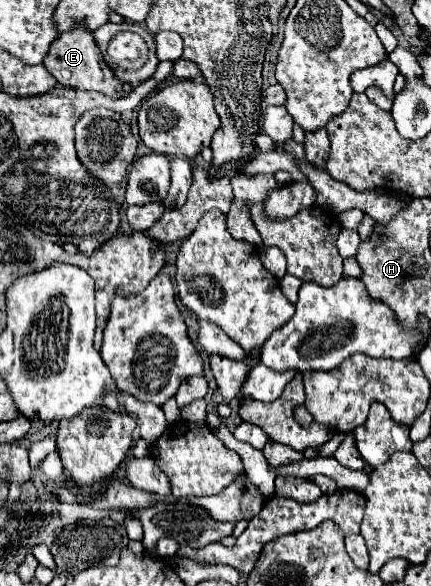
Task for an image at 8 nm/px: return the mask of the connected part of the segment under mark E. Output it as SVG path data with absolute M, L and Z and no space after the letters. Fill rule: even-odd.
M75 26L75 30L61 34L57 38L57 42L53 42L53 46L51 46L43 64L57 78L57 82L61 86L79 88L79 90L93 90L93 92L101 92L101 94L111 96L111 98L123 98L133 90L131 84L119 82L119 78L107 66L103 54L99 52L93 34L85 26Z

